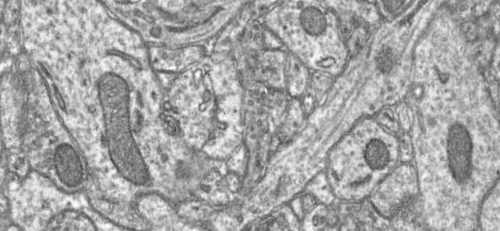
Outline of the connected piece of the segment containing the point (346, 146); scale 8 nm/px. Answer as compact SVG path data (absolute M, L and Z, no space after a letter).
M364 117L330 151L326 174L337 200L362 201L399 163L398 135L386 130L375 117Z

